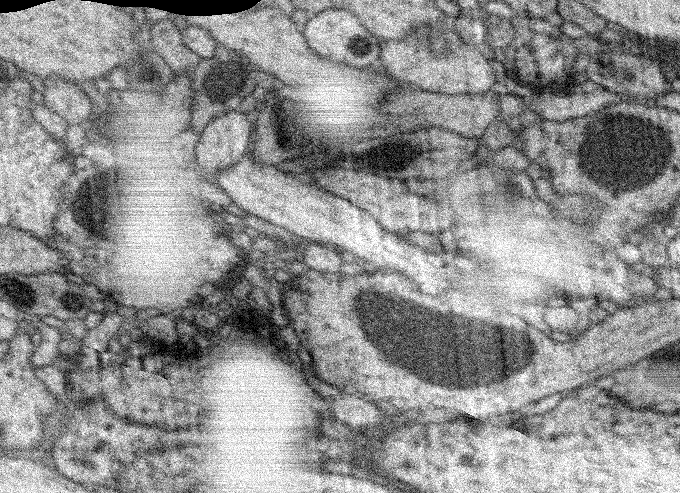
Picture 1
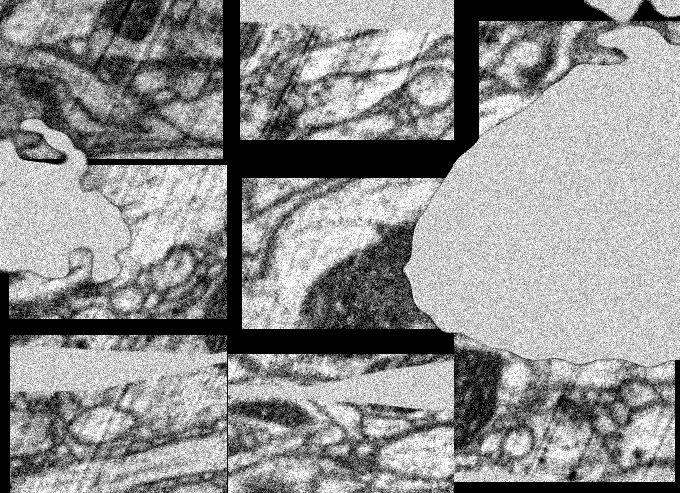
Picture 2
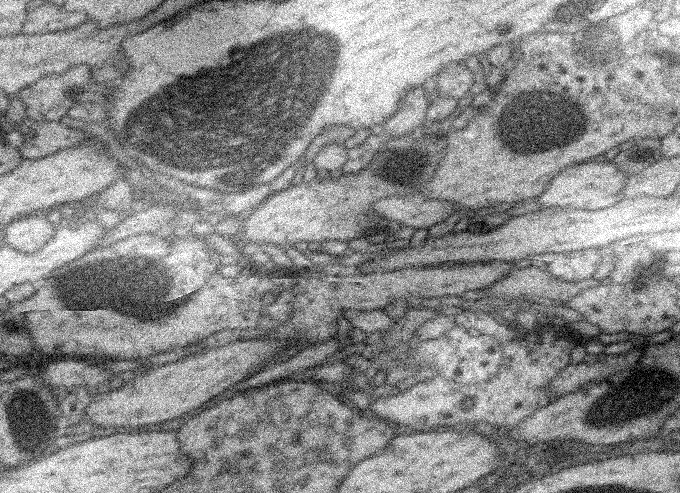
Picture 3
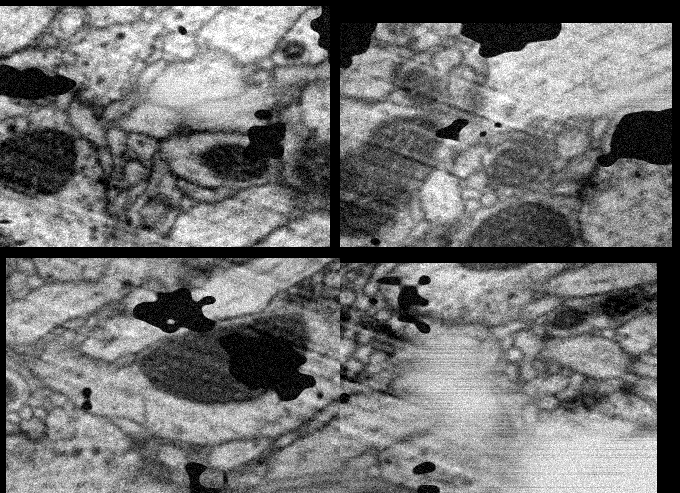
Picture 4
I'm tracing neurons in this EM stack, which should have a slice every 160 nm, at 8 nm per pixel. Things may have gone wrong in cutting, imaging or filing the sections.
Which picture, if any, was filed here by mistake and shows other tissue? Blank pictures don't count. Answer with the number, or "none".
none

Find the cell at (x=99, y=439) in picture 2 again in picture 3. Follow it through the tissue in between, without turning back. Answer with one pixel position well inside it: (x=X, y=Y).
(x=415, y=211)

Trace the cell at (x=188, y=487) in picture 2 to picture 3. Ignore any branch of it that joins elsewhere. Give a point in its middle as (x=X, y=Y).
(x=533, y=282)

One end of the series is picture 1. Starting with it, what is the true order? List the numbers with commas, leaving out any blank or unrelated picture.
1, 4, 3, 2

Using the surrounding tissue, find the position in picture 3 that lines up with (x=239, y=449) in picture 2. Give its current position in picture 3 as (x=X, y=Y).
(x=82, y=248)

